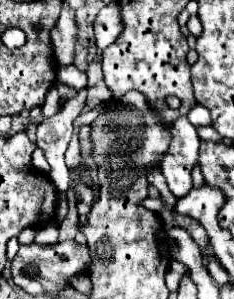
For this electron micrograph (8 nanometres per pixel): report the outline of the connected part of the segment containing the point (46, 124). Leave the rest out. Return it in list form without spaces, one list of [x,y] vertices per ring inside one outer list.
[[[87,88],[79,90],[71,100],[67,100],[65,108],[51,118],[43,118],[37,130],[37,146],[45,152],[45,158],[51,166],[49,178],[59,192],[65,192],[69,186],[69,170],[65,164],[65,150],[73,136],[73,120],[85,106]]]

